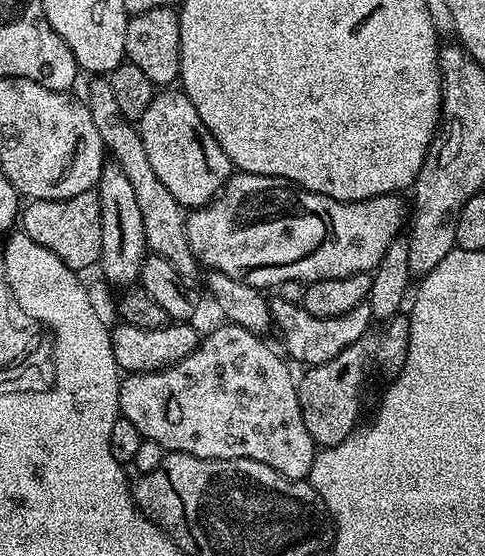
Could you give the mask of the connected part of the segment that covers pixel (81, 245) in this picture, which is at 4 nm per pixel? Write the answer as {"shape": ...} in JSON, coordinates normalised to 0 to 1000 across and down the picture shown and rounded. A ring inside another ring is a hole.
{"shape":[[[194,342],[165,353],[126,356],[124,360],[64,362],[62,372],[41,385],[41,406],[74,439],[99,446],[128,471],[155,480],[200,473],[210,460],[210,412],[206,410],[206,367]],[[161,477],[161,478],[159,478]]]}

